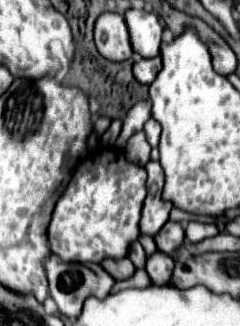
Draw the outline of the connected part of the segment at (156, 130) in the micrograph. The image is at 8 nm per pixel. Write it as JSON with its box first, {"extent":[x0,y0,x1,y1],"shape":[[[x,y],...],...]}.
{"extent":[144,119,160,147],"shape":[[[154,119],[146,121],[146,125],[144,125],[144,133],[146,133],[148,143],[150,143],[152,147],[158,147],[158,139],[160,139],[160,123],[154,121]]]}

